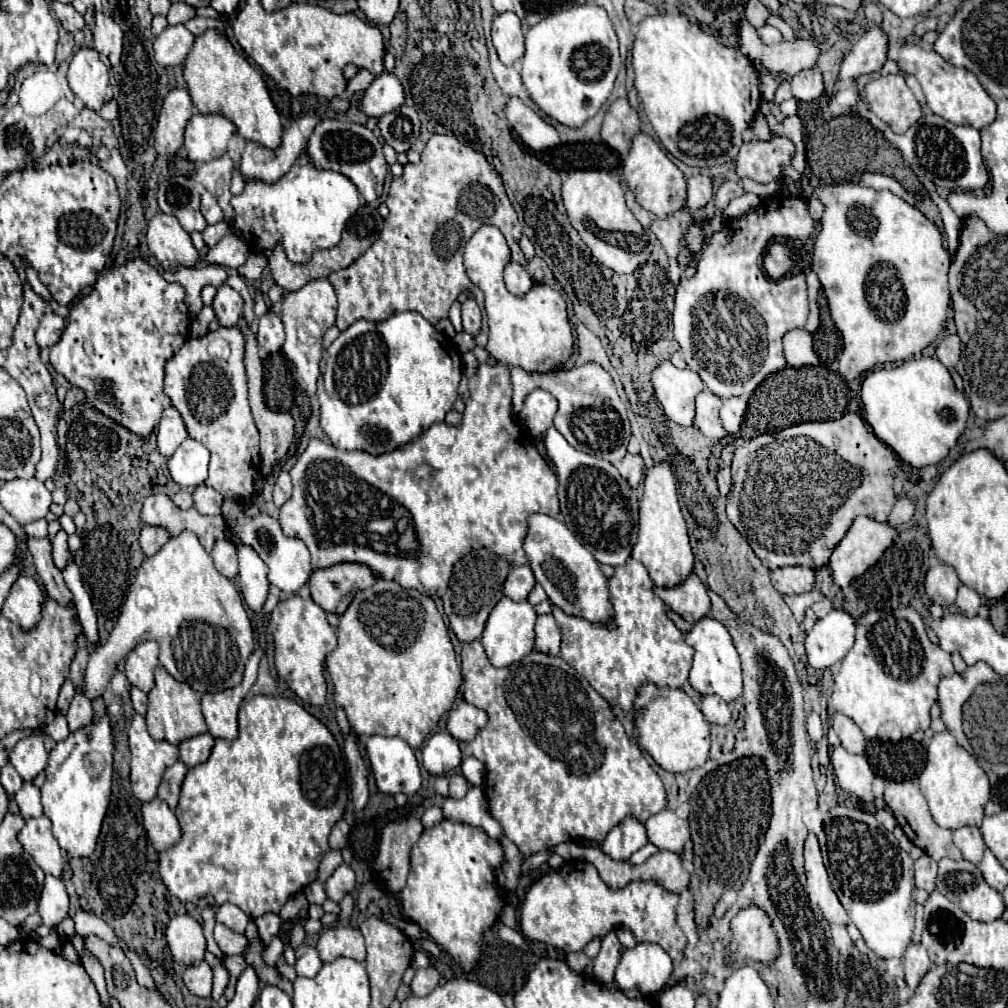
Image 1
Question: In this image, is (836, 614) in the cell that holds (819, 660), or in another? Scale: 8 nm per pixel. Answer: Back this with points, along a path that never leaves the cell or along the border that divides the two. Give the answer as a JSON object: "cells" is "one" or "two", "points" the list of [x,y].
{"cells":"one","points":[[822,658]]}

